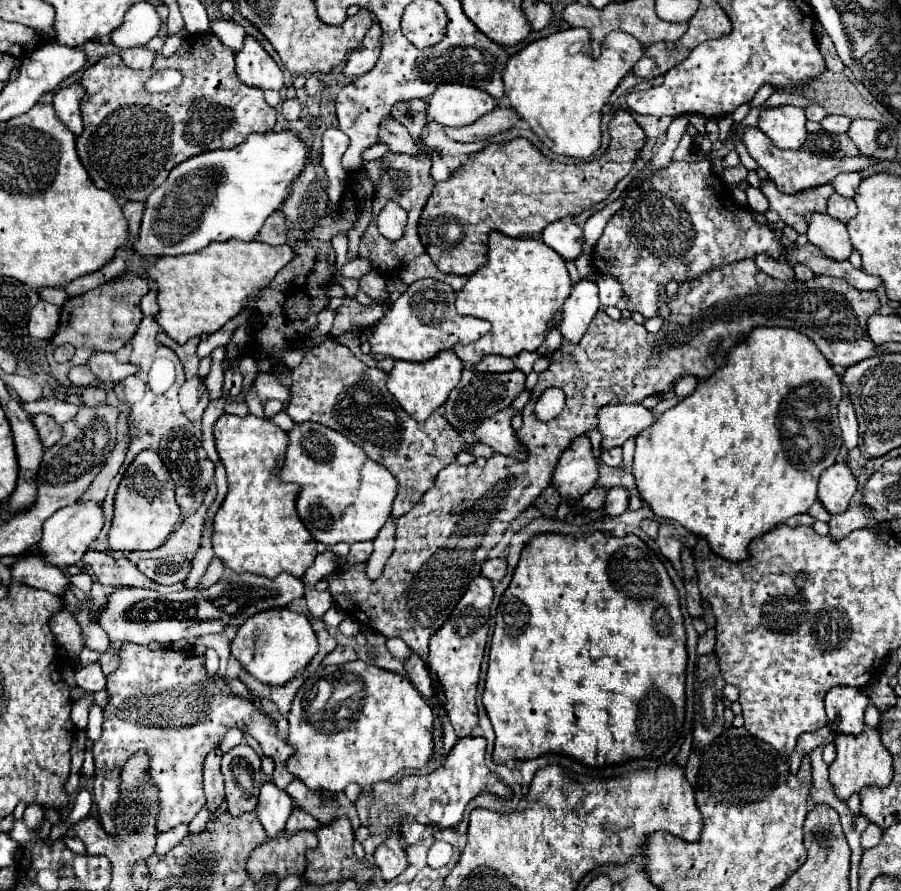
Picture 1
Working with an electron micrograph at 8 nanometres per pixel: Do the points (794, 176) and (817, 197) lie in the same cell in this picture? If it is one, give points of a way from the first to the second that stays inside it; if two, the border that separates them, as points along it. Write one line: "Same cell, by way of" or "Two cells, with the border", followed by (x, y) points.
Two cells, with the border (769, 179), (775, 182), (781, 192), (786, 192), (787, 194), (794, 194), (801, 190), (808, 190), (815, 186), (832, 183)

